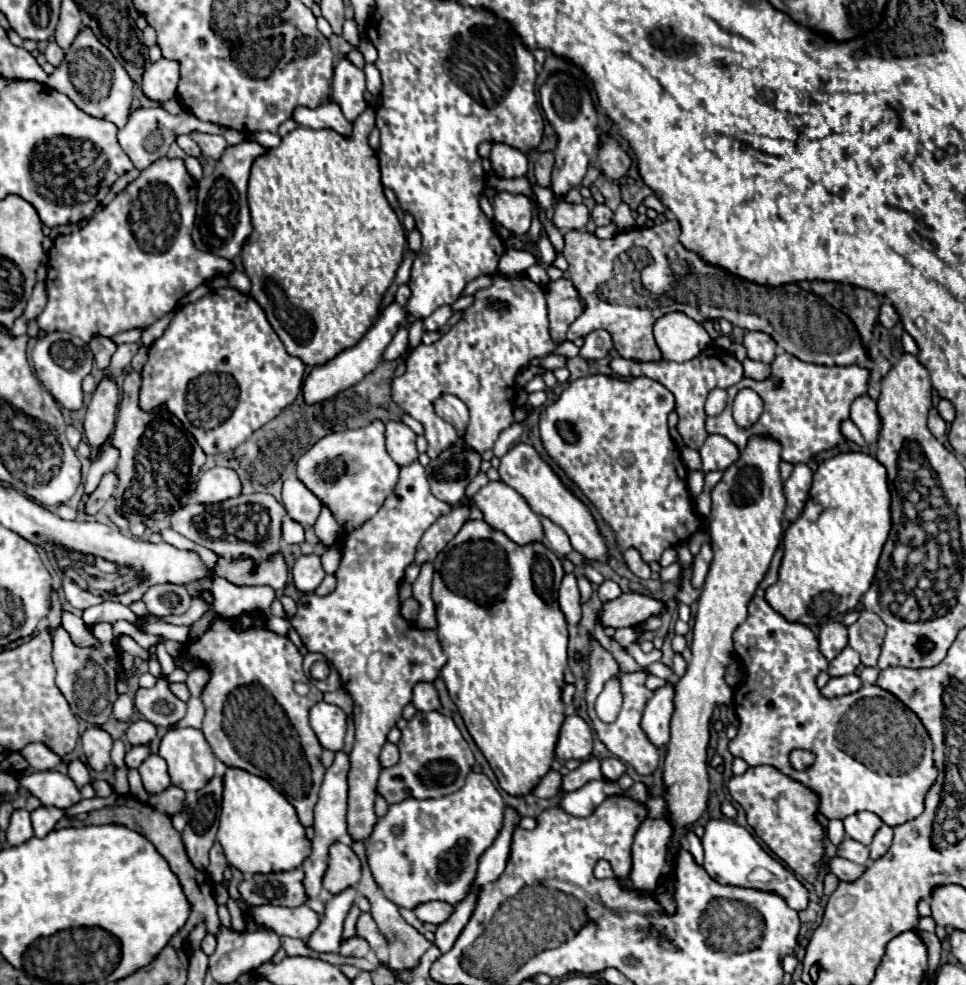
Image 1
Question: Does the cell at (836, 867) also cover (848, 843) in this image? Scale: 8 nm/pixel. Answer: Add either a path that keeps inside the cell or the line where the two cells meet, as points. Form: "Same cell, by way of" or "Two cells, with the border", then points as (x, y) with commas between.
Two cells, with the border (837, 856), (843, 857), (843, 859), (848, 859), (849, 861), (861, 865), (867, 865)

